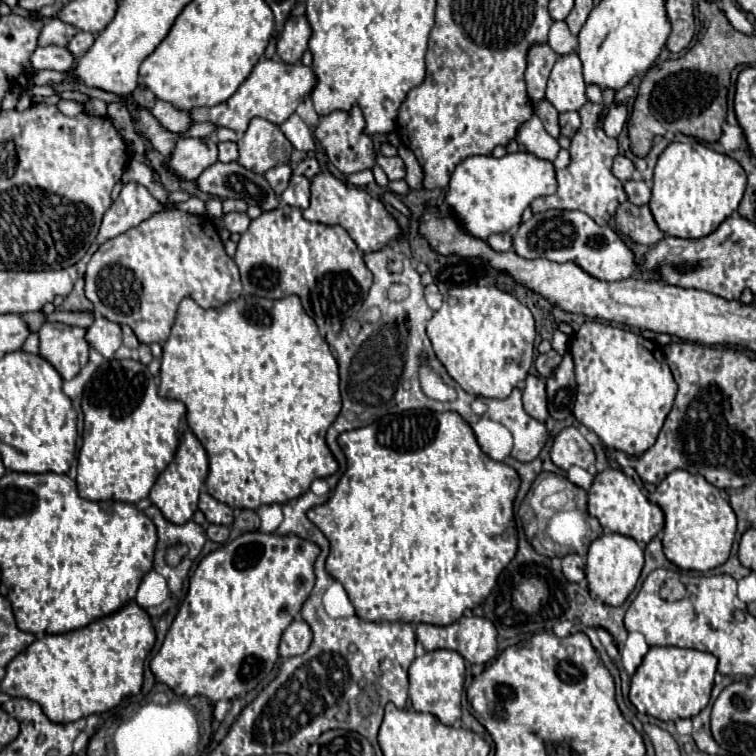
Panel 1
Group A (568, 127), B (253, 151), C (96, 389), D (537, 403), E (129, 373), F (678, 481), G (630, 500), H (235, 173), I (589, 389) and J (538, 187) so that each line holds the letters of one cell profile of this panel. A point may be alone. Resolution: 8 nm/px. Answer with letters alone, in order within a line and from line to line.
A
B
C E
D
F
G
H
I
J

